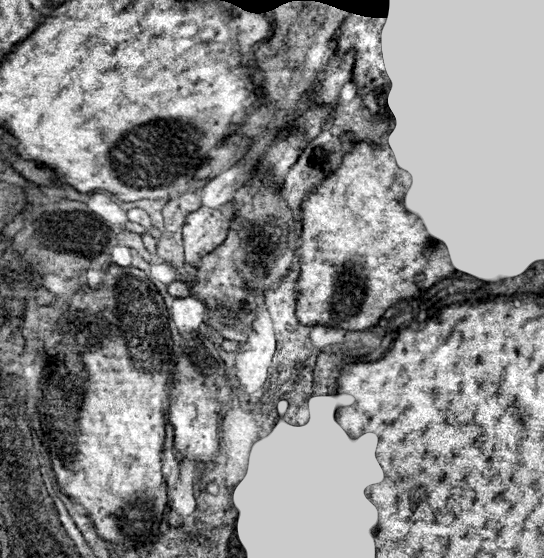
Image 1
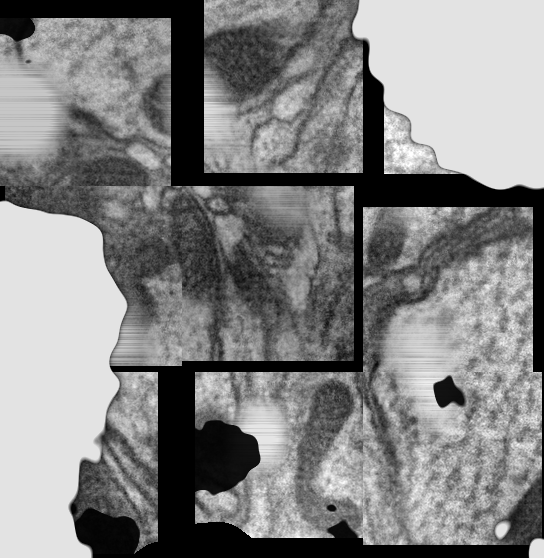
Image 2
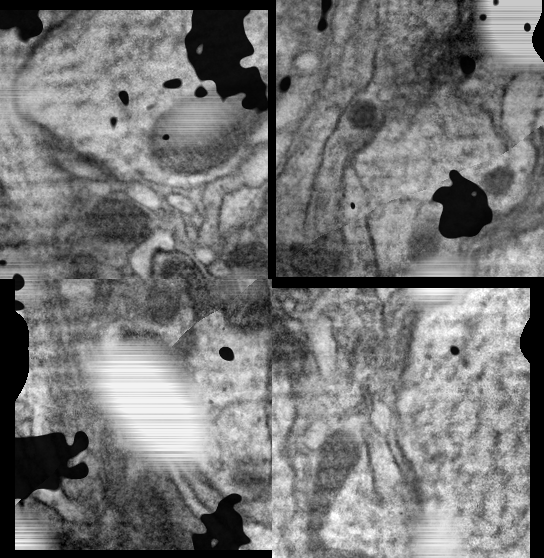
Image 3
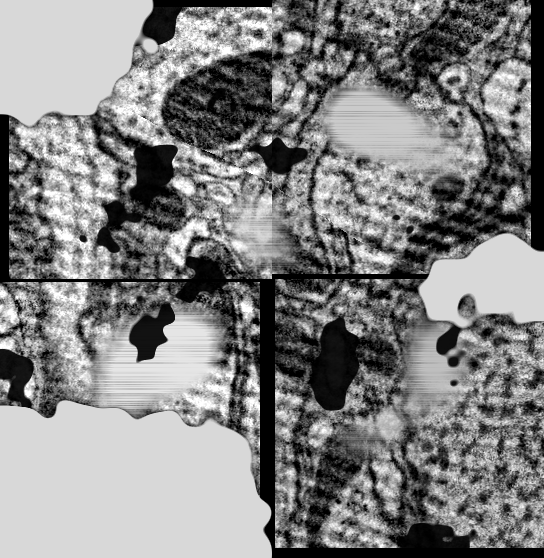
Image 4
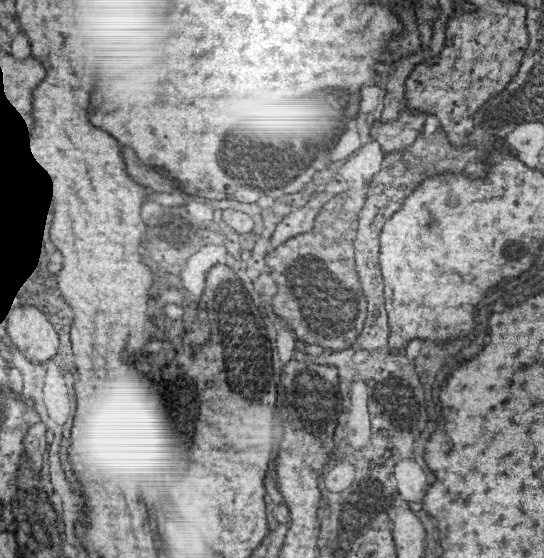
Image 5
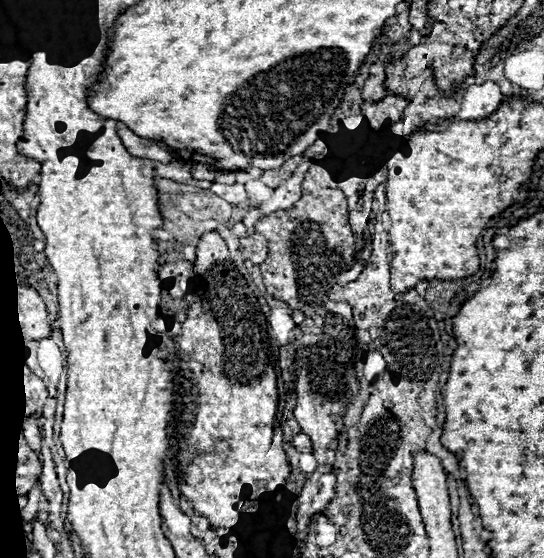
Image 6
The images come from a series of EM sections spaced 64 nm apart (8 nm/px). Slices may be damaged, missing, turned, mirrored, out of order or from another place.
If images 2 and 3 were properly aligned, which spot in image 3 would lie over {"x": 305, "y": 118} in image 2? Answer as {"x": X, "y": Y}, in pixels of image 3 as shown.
{"x": 281, "y": 171}

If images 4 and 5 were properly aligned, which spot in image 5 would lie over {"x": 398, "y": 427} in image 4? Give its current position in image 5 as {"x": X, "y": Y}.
{"x": 416, "y": 474}

